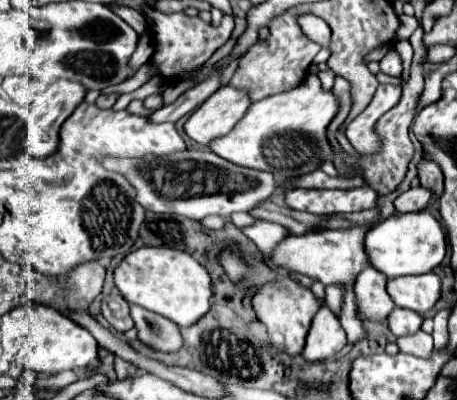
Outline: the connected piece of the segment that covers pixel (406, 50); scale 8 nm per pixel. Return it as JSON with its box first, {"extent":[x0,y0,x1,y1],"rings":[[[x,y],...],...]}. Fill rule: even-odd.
{"extent":[395,40,414,82],"rings":[[[402,40],[395,44],[395,50],[400,55],[403,64],[402,78],[403,82],[407,82],[410,78],[410,68],[414,55],[413,48],[408,40]]]}

